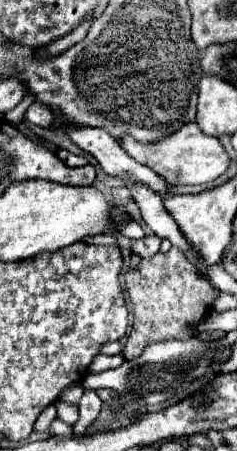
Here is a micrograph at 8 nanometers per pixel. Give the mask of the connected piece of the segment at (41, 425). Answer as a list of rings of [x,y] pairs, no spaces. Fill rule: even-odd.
[[[50,405],[50,407],[46,407],[46,409],[38,415],[36,425],[34,425],[34,431],[38,431],[38,433],[48,431],[48,427],[50,427],[50,423],[52,423],[54,419],[56,419],[56,407]]]

